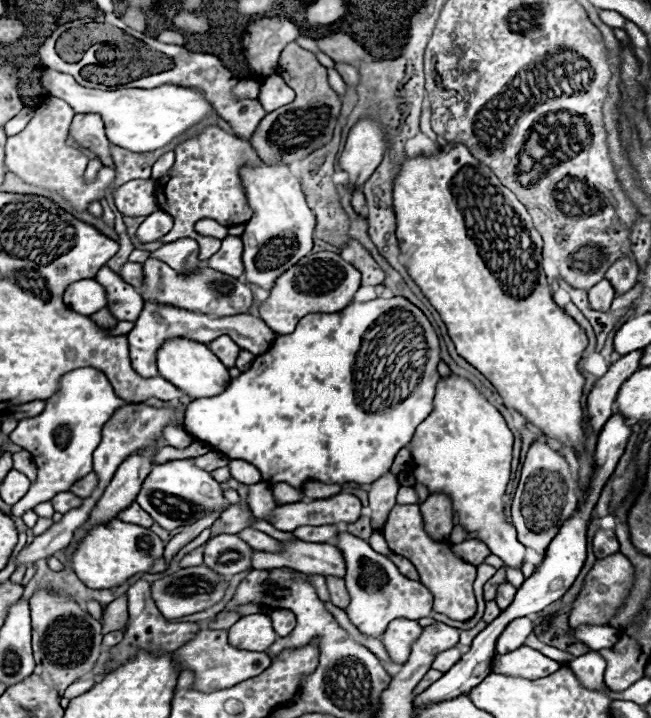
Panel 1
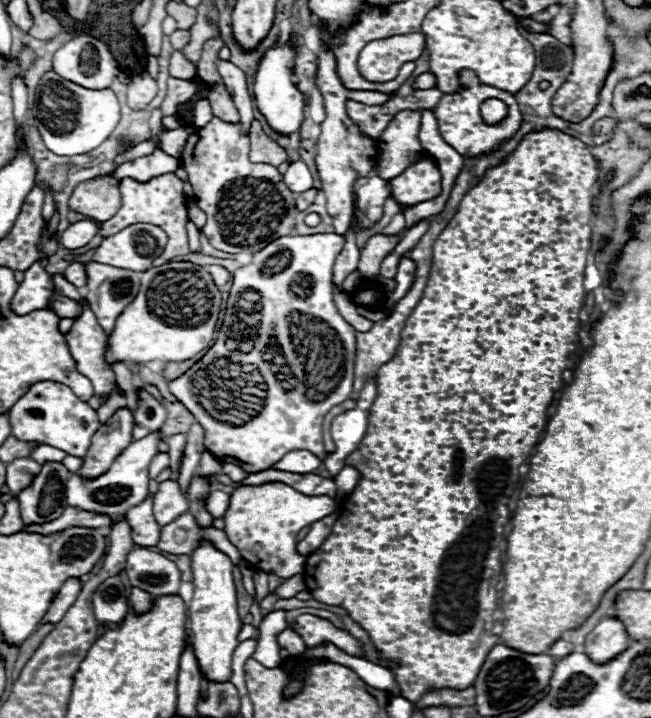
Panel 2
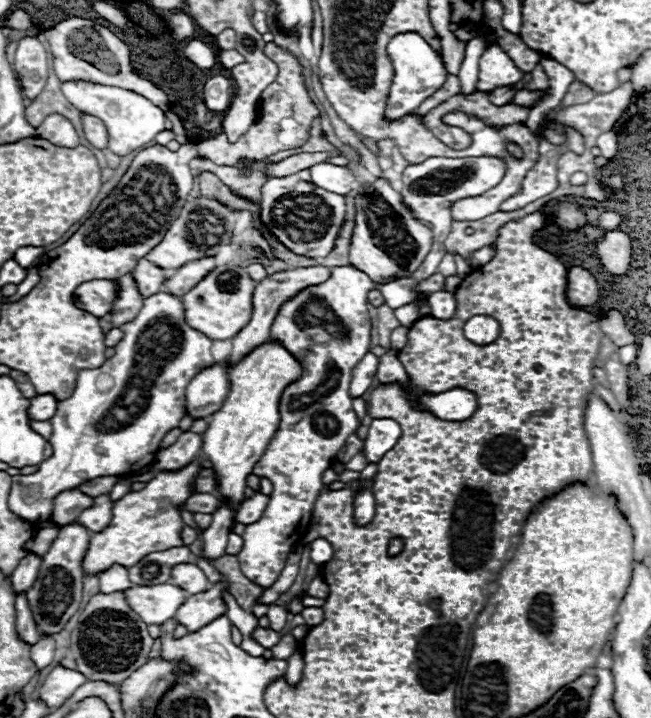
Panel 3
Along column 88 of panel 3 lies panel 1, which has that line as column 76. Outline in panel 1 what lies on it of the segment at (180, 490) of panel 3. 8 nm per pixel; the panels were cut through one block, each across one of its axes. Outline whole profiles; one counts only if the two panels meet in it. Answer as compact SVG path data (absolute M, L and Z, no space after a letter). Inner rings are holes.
M112 518L106 524L92 526L92 530L88 530L88 534L78 540L74 552L70 554L70 566L88 588L104 590L114 588L140 572L150 572L152 562L162 554L164 544L152 530Z

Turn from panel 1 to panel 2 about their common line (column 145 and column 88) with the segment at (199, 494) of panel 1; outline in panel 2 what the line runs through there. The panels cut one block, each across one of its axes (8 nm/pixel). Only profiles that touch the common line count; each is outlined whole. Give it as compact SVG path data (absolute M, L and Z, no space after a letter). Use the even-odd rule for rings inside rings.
M154 432L142 440L134 440L110 466L110 472L104 472L102 476L94 478L94 480L82 480L78 474L74 474L68 482L66 482L66 502L68 506L76 506L82 510L96 510L102 514L108 514L110 518L114 518L114 522L122 520L116 518L118 514L130 510L132 506L140 504L146 494L148 494L148 466L152 462L152 458L158 454L158 444L164 438L160 436L160 432Z

